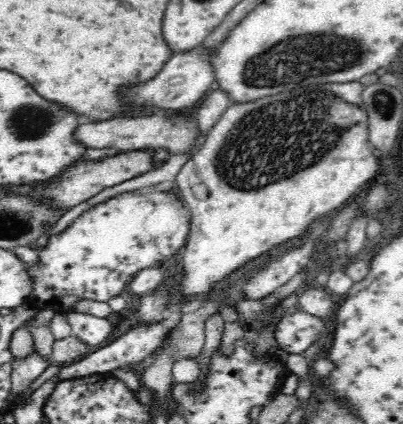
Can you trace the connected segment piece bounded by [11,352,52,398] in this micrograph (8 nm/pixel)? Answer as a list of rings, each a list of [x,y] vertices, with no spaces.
[[[36,352],[23,359],[14,359],[12,361],[12,396],[14,398],[20,398],[22,394],[25,397],[28,393],[24,390],[32,384],[33,380],[36,380],[46,368],[51,364],[51,360],[46,361],[42,356],[39,356]]]

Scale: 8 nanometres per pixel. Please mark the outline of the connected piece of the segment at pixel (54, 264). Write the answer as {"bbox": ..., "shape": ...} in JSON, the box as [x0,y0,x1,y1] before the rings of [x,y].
{"bbox":[23,191,191,313],"shape":[[[168,191],[134,194],[122,192],[86,209],[63,232],[49,235],[35,247],[37,260],[30,263],[28,277],[32,290],[23,304],[36,310],[54,310],[55,313],[75,312],[75,305],[83,300],[108,302],[126,290],[129,282],[144,268],[161,264],[174,258],[187,243],[191,230],[191,213],[182,200]]]}

